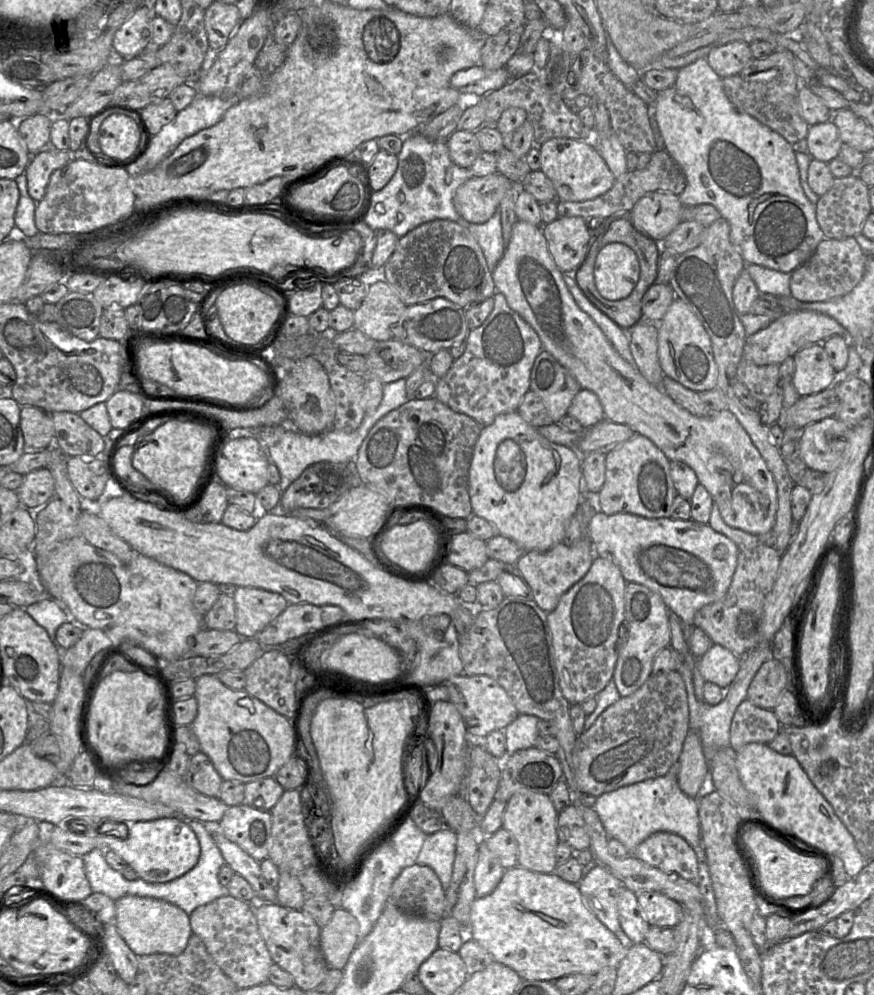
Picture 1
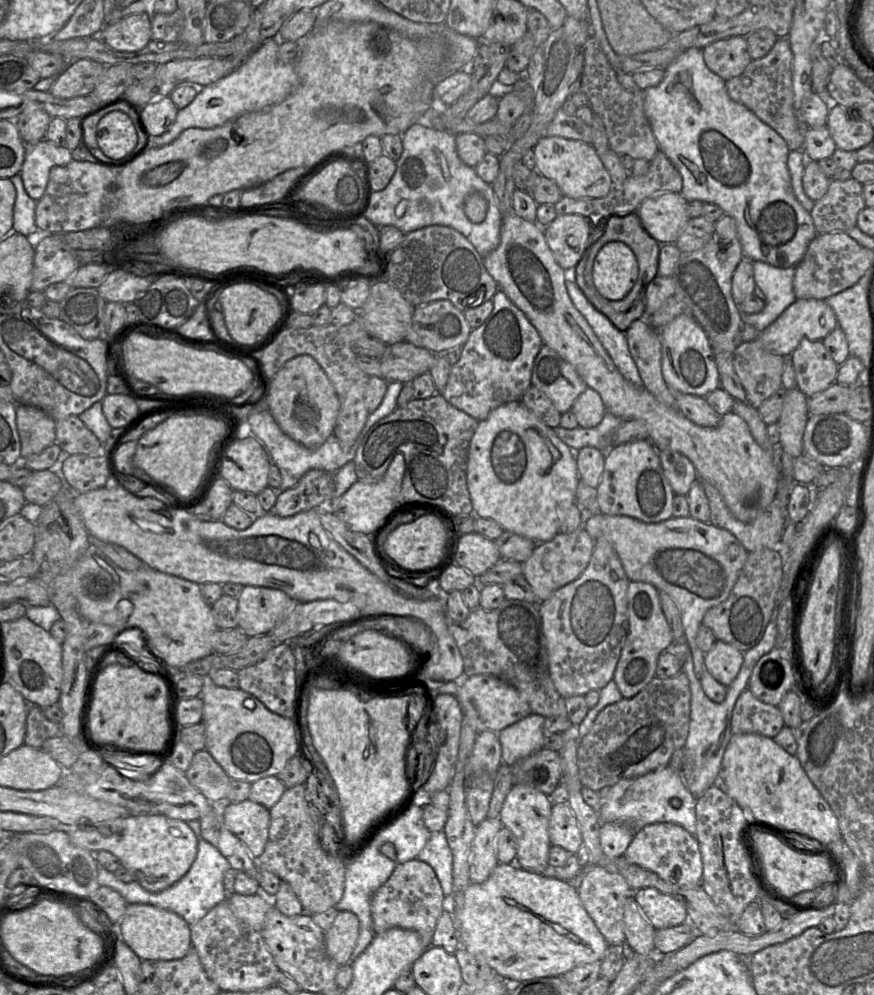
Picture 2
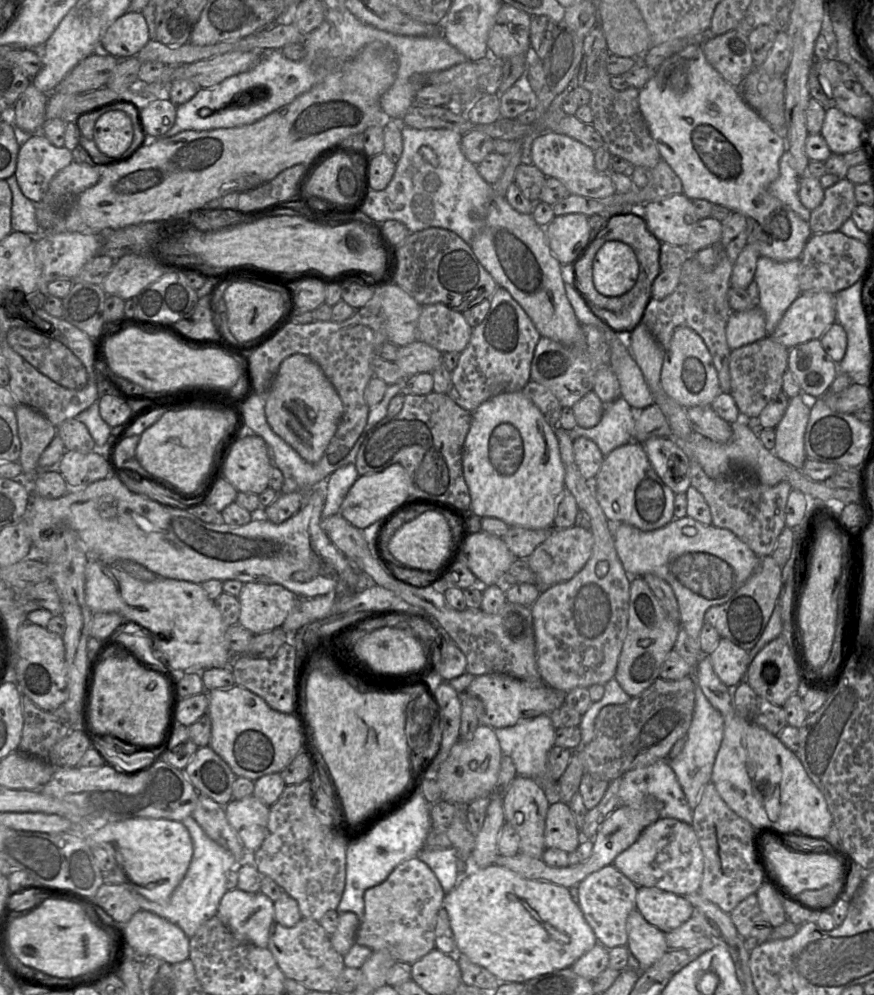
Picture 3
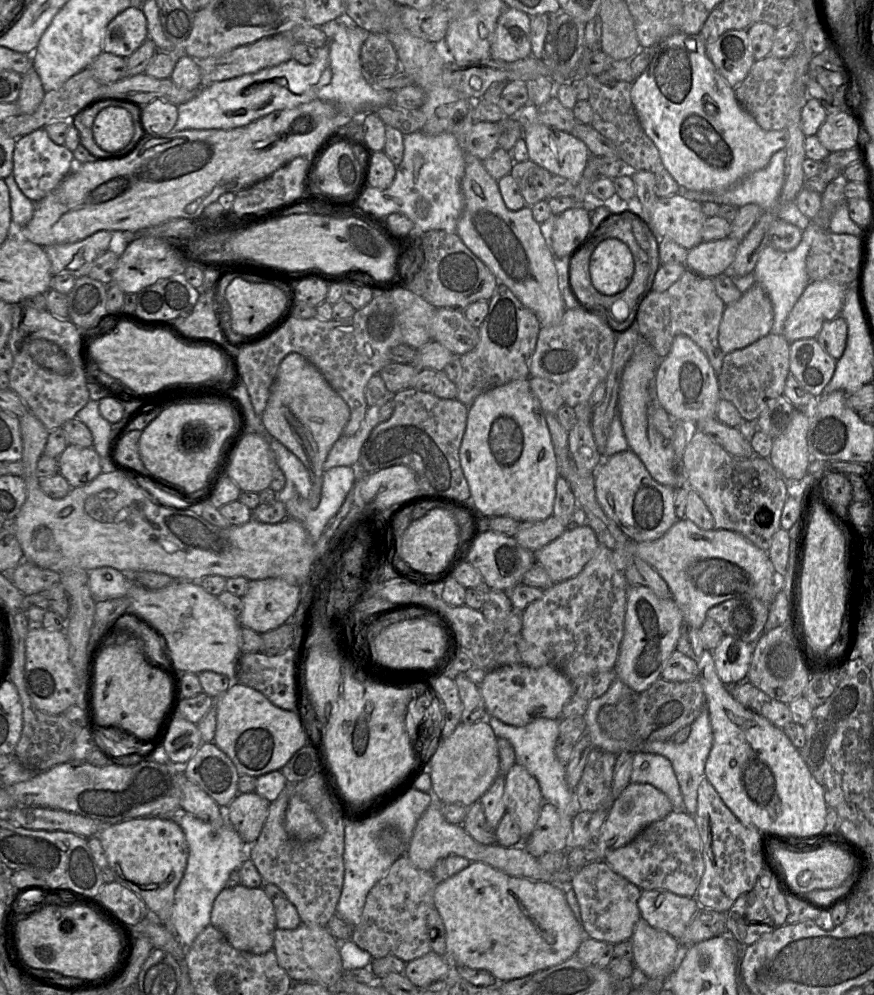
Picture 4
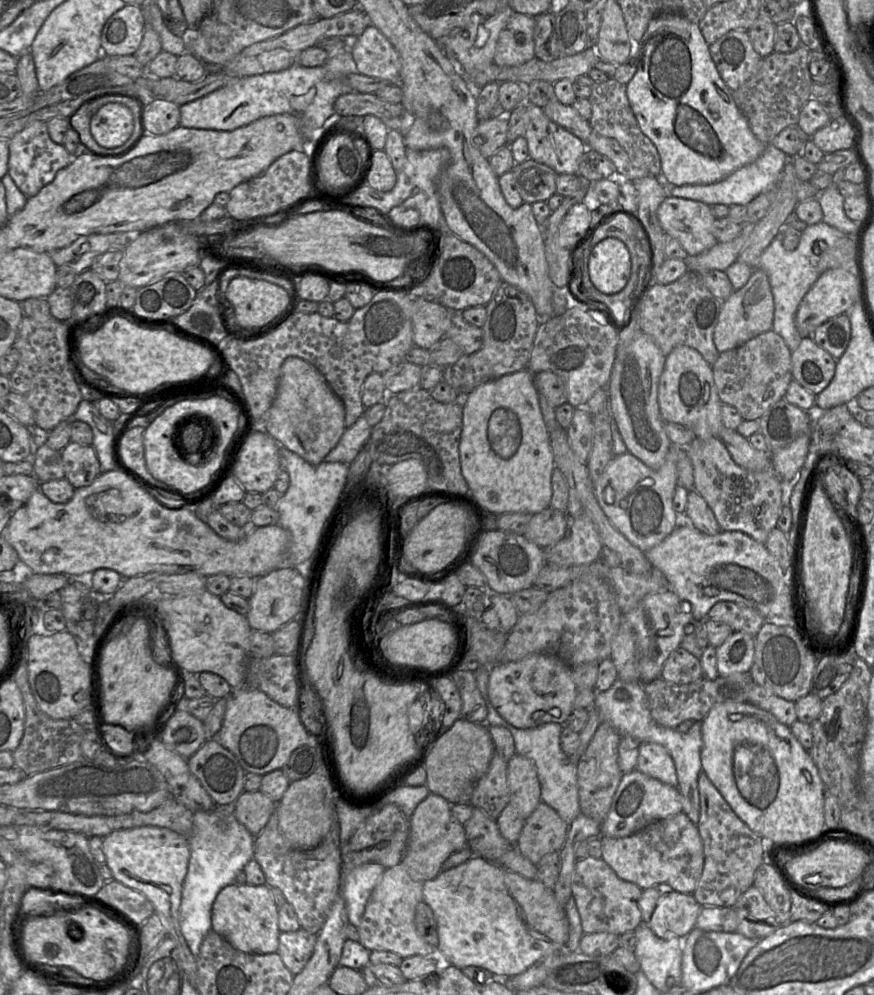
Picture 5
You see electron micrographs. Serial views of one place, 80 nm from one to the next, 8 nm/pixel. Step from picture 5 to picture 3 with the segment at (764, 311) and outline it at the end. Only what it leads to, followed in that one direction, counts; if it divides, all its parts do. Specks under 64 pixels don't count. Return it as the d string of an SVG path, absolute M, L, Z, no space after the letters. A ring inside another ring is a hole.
M759 306L747 311L734 311L727 320L726 339L731 350L767 335L765 316Z

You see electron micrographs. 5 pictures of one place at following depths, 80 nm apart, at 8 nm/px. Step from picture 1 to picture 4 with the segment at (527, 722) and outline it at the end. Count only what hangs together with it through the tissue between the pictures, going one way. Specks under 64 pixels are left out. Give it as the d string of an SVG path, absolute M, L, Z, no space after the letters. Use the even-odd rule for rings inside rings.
M488 715L487 722L496 737L507 739L513 746L516 763L524 766L538 781L545 801L556 806L563 813L573 815L577 811L577 798L567 784L566 765L561 763L555 753L556 740L560 735L559 720L539 718L525 726L508 725L494 716Z

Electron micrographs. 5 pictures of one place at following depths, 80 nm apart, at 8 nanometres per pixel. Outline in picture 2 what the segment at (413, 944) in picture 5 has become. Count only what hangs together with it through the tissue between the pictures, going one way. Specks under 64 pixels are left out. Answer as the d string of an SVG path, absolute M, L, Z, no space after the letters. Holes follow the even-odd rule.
M418 859L396 866L389 879L371 897L371 917L375 935L392 928L402 928L419 934L425 947L432 946L437 921L447 908L449 899L443 894L434 870Z

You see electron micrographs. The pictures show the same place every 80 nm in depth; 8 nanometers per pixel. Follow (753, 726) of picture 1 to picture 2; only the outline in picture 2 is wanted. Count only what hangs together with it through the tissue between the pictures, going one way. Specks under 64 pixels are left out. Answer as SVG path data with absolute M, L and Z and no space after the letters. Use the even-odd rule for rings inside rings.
M749 688L741 693L732 712L732 735L759 734L774 738L784 726L782 713L777 706L760 701Z

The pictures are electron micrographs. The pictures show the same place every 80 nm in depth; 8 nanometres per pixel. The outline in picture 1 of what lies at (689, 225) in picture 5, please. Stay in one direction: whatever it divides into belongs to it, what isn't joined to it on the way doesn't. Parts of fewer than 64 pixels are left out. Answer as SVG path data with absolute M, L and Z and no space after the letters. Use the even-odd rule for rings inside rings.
M654 191L640 198L629 213L633 226L656 242L662 242L682 221L679 195Z

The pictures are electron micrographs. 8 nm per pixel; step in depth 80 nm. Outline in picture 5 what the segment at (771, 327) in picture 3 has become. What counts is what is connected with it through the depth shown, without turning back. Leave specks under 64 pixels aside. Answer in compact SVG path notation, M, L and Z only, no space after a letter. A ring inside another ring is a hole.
M820 221L816 224L807 225L806 228L801 231L797 247L792 251L787 251L782 245L784 233L781 225L778 233L764 249L756 263L756 267L762 269L767 274L771 286L774 300L772 329L784 339L791 352L798 348L802 337L804 337L797 329L795 322L798 307L805 294L822 274L819 269L819 254L821 253L821 249L817 243L814 243L824 241L827 247L833 246L837 239L846 235L847 234L837 228Z

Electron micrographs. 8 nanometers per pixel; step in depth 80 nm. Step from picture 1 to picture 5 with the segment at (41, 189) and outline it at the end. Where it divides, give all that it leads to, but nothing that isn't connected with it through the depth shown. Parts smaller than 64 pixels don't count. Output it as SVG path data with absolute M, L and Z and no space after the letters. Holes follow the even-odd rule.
M35 121L8 140L8 174L27 198L35 196L51 183L58 171L67 167L73 157L63 144L56 144L48 134L47 122Z

